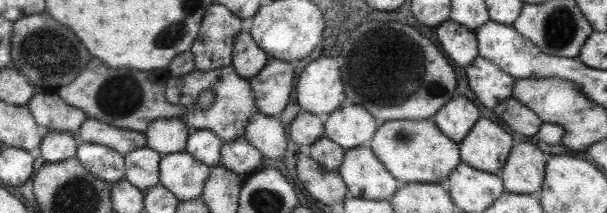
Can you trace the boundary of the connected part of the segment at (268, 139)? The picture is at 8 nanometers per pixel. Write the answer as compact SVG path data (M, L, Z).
M255 112L247 118L243 138L267 159L283 159L285 133L277 117Z

